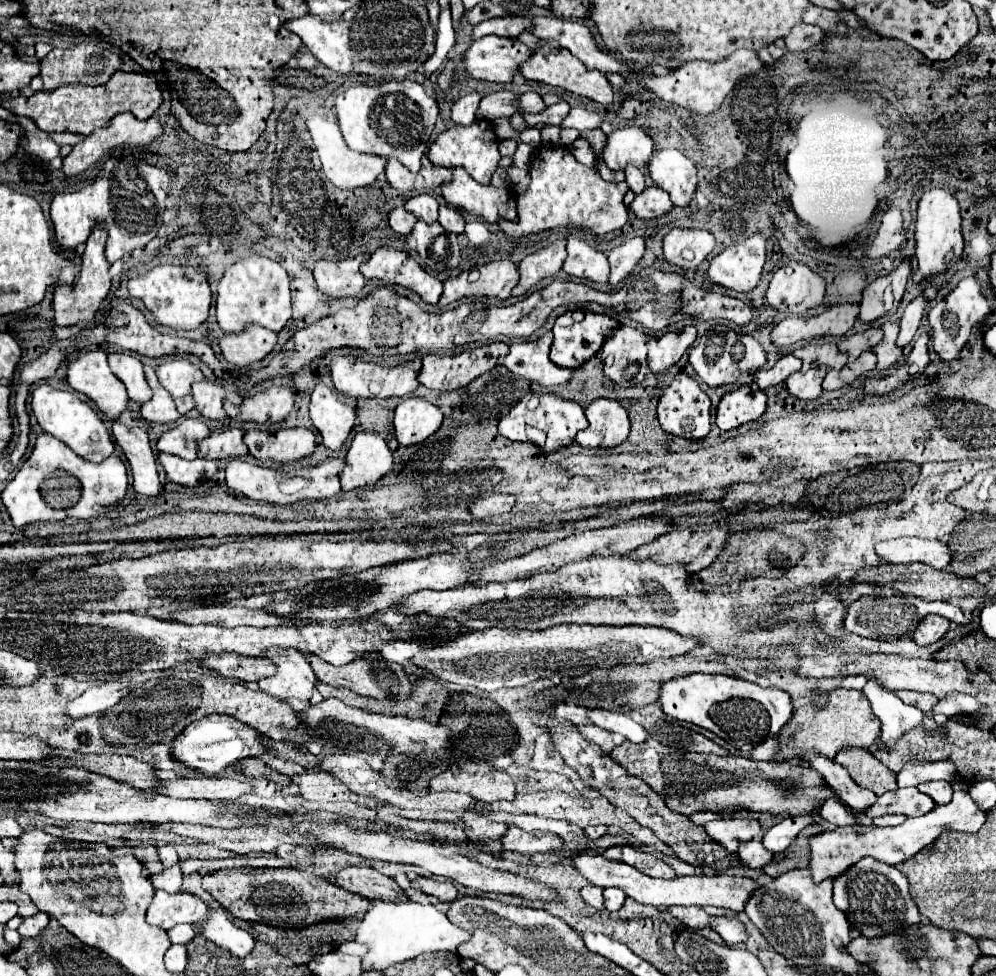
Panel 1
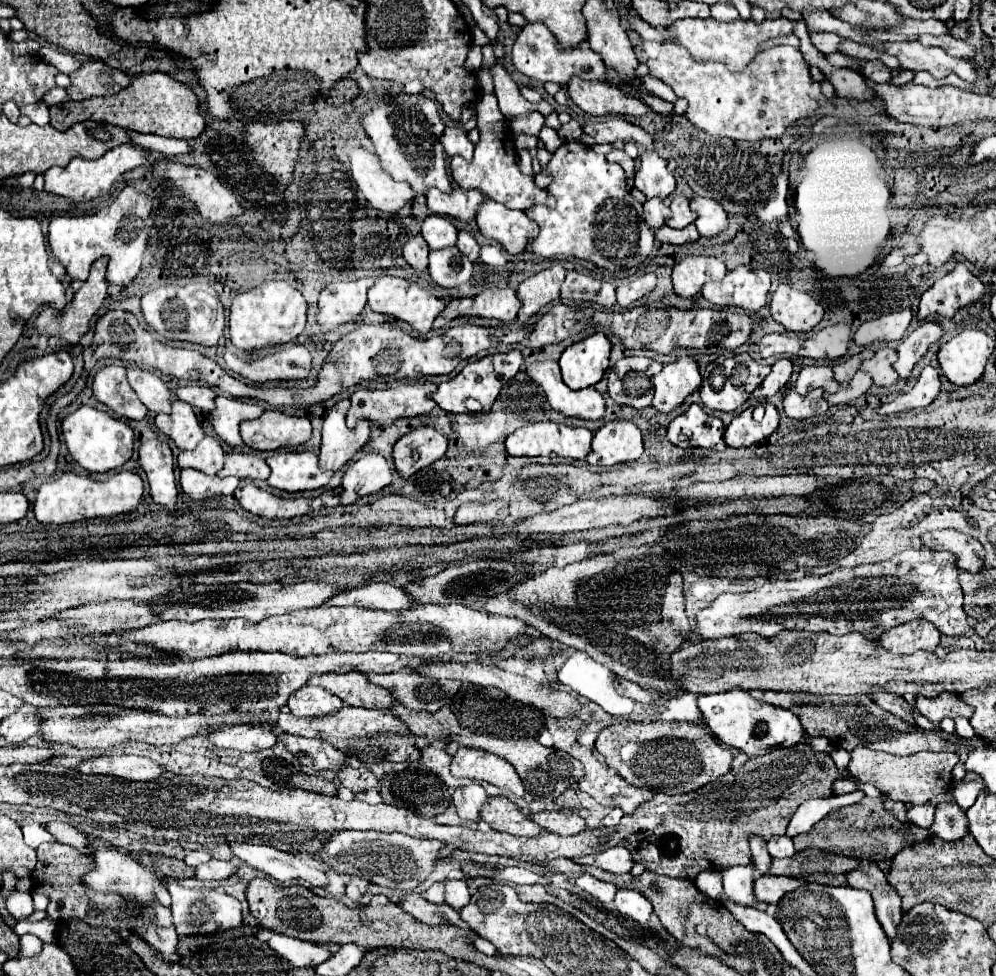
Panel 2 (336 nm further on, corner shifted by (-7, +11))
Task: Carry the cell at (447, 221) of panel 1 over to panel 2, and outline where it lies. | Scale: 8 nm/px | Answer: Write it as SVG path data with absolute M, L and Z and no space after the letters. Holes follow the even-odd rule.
M460 231L460 233L458 233L458 243L456 243L456 247L458 247L472 263L478 261L480 245L476 243L476 237L474 237L470 231Z

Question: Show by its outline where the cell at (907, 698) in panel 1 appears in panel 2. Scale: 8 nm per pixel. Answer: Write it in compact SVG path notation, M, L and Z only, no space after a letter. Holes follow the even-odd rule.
M942 693L934 699L926 699L926 697L916 697L916 709L930 719L932 723L940 723L944 717L966 717L970 719L970 715L974 713L974 707L968 707L962 699L958 699L956 693Z

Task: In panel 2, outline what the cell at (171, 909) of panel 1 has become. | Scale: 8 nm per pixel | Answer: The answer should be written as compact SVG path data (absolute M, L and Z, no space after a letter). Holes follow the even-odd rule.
M170 881L168 891L172 895L172 923L178 935L210 935L242 925L240 901L222 889L186 889L176 881Z

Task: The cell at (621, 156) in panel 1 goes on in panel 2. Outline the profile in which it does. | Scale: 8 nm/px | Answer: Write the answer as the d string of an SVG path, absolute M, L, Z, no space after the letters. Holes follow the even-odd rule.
M642 151L640 159L642 159L642 165L636 171L636 187L648 199L670 197L676 189L676 181L674 181L674 175L666 169L666 161L656 151Z

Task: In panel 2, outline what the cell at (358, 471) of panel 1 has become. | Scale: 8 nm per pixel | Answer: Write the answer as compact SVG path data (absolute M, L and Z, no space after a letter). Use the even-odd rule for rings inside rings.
M368 453L366 457L354 461L342 479L344 493L340 495L342 505L352 505L356 499L366 495L374 495L392 481L392 467L390 463L378 455Z

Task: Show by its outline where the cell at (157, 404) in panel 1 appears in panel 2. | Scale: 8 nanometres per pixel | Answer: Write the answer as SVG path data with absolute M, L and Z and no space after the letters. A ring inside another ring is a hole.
M174 399L170 415L164 415L164 413L156 415L156 427L166 437L170 437L174 445L182 451L194 449L204 439L204 431L198 423L194 409L180 399Z

